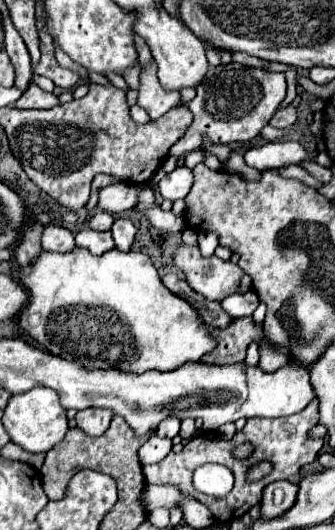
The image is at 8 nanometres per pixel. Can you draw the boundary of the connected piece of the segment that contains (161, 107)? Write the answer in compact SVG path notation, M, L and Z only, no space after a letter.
M152 64L148 70L140 72L140 88L138 88L138 104L148 112L152 120L162 118L174 106L180 106L178 92L166 92L156 76L156 66Z

